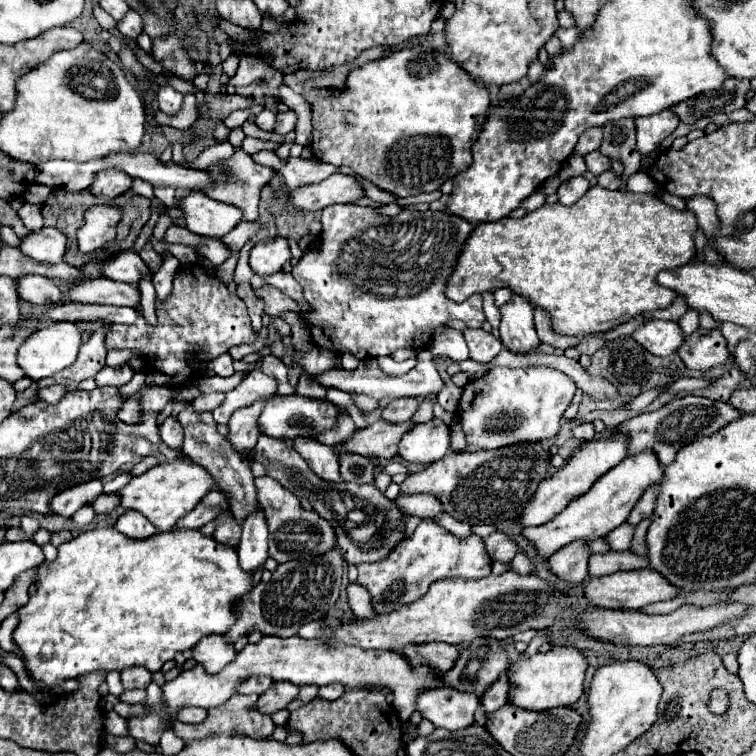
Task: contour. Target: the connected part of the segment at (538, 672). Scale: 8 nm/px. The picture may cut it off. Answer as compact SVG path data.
M556 646L546 654L534 654L534 656L518 656L508 672L510 672L510 692L508 692L508 704L520 706L524 710L550 710L556 706L570 706L584 694L584 676L586 676L586 656L570 646Z

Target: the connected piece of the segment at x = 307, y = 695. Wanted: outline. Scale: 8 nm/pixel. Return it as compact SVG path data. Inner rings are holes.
M312 684L300 686L300 692L298 692L296 700L292 700L292 704L288 704L288 708L286 708L286 710L288 710L288 712L292 712L292 710L296 710L296 708L300 708L300 706L308 704L308 702L312 702L316 696L318 696L318 686L312 686Z

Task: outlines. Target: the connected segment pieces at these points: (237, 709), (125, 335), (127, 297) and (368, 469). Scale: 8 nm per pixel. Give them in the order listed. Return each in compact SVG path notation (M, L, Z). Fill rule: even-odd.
M234 694L228 702L224 702L222 706L218 708L212 708L208 712L208 718L206 722L202 724L184 724L184 722L174 722L172 728L174 732L184 740L184 742L190 742L190 740L202 740L210 734L244 734L244 736L250 736L254 740L264 740L268 738L272 732L274 732L274 724L270 720L270 716L264 716L256 710L256 700L258 696L256 694Z
M200 264L200 276L194 274L192 266L182 266L174 272L174 288L170 296L166 300L156 300L156 316L158 316L156 326L146 324L142 316L142 308L138 304L136 324L130 324L130 326L118 324L106 330L108 350L130 350L134 354L140 354L148 364L146 384L138 392L134 392L118 410L116 418L120 422L124 424L140 422L140 416L142 416L140 398L142 398L144 388L188 386L200 376L198 372L202 370L204 362L218 358L220 354L228 352L232 346L252 344L256 340L244 300L240 300L236 294L230 294L226 284L220 278L216 278L214 272L208 272L208 270L210 268ZM194 352L196 354L200 352L202 356L194 358Z
M94 278L94 280L82 280L80 284L72 284L68 290L68 298L72 302L134 306L140 300L140 292L136 286L124 284L124 282Z
M340 454L340 474L344 482L372 484L374 482L374 462L356 456L356 454Z

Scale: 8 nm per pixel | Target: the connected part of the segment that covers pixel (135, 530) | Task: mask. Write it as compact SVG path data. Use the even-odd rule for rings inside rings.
M132 510L130 512L124 512L124 516L118 518L116 528L124 536L134 538L134 540L146 540L146 538L158 534L156 528L152 528L152 524L140 512L132 512Z

